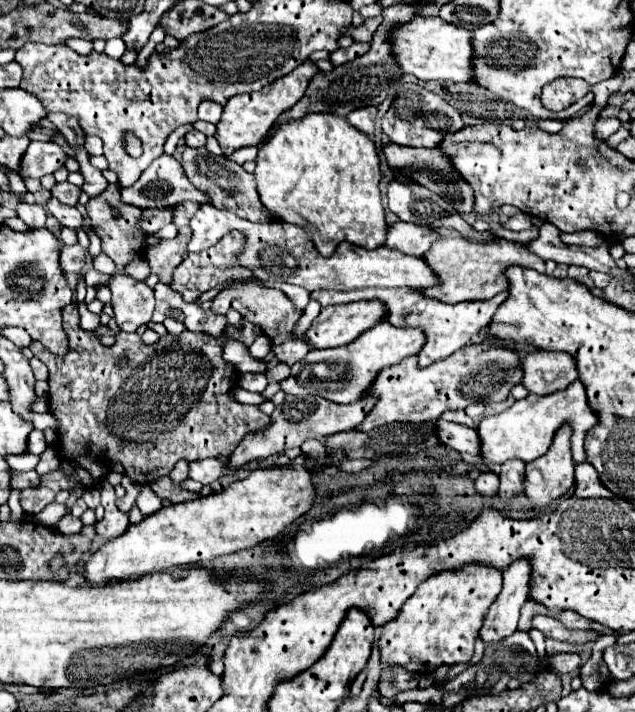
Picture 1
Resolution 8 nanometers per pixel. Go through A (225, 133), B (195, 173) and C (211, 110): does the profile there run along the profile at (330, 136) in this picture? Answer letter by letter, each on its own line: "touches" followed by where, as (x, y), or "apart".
A: touches (266, 135)
B: touches (259, 197)
C: apart

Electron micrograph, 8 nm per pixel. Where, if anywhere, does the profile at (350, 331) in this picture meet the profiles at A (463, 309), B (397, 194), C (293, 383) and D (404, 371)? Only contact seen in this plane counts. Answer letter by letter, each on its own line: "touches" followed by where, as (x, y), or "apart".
A: touches (357, 301)
B: apart
C: touches (348, 342)
D: apart

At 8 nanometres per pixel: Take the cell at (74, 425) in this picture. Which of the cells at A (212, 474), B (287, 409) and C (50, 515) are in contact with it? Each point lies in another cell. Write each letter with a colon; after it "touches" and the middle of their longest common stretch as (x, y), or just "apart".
A: touches (203, 458)
B: touches (250, 432)
C: touches (43, 508)

